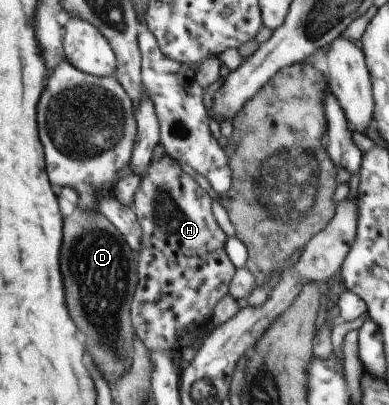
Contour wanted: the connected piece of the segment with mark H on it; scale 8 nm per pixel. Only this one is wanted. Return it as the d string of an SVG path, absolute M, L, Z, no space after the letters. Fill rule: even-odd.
M169 156L160 159L159 161L150 161L146 166L140 183L133 193L133 200L131 201L130 208L137 216L138 223L141 227L141 250L136 252L138 254L138 285L137 290L133 293L133 298L130 302L130 315L133 318L133 326L135 337L138 336L141 342L150 350L170 350L172 345L176 345L178 337L182 335L182 329L190 327L190 323L202 323L204 319L210 317L210 311L212 307L228 293L228 283L234 275L234 267L228 259L226 253L224 253L224 241L226 241L226 235L220 231L220 227L216 225L214 217L212 217L212 211L210 211L210 197L204 193L203 189L200 189L194 179L182 172L178 165L176 165Z

